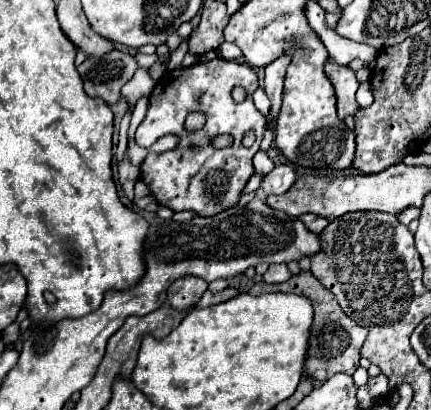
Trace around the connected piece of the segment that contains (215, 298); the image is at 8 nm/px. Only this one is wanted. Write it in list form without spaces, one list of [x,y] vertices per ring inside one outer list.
[[[226,288],[226,290],[222,290],[222,292],[212,293],[207,290],[203,296],[202,300],[196,304],[197,308],[208,308],[212,305],[219,304],[228,300],[228,298],[233,298],[238,294],[240,290],[238,288]]]

